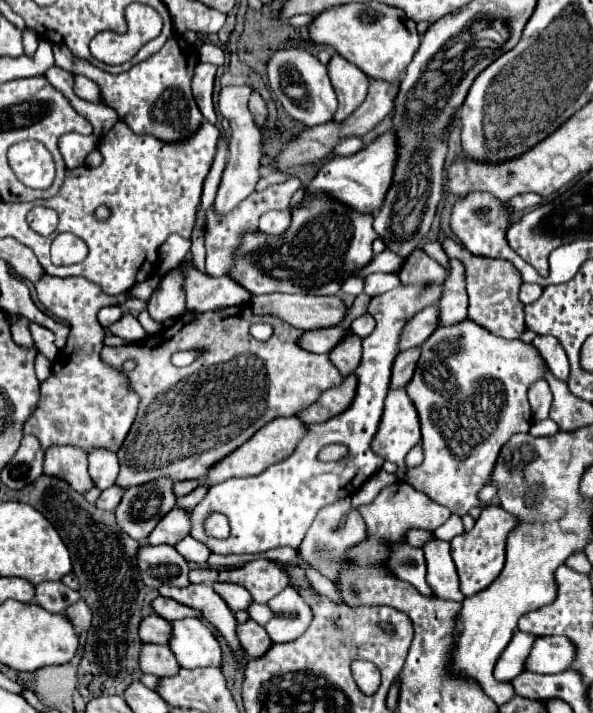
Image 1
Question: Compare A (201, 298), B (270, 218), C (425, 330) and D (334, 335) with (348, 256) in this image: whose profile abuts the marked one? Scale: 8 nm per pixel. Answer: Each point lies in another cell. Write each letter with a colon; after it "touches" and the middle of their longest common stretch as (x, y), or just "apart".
A: touches (240, 284)
B: touches (280, 234)
C: apart
D: apart

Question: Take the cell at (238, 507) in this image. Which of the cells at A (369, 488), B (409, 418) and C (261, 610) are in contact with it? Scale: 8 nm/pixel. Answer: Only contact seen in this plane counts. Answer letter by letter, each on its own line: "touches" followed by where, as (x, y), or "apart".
A: touches (365, 481)
B: touches (378, 428)
C: apart

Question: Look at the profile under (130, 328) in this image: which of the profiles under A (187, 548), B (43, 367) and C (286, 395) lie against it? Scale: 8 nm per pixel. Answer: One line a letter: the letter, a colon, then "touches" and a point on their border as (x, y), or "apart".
A: apart
B: apart
C: touches (138, 340)

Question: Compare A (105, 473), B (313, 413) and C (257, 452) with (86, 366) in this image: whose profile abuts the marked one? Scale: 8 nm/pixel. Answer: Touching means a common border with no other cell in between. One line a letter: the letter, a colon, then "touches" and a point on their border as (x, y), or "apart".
A: touches (105, 450)
B: apart
C: apart

